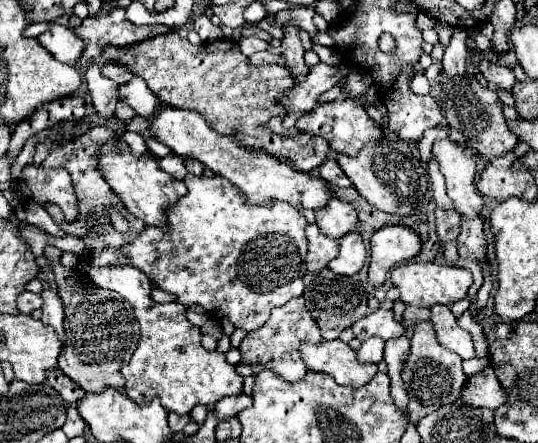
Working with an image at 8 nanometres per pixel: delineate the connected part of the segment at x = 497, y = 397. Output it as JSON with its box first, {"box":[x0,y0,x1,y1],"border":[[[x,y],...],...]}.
{"box":[458,366,507,410],"border":[[[487,366],[481,374],[471,376],[471,380],[465,384],[458,399],[462,403],[471,404],[471,406],[495,410],[507,402],[507,392],[499,384],[491,366]]]}

